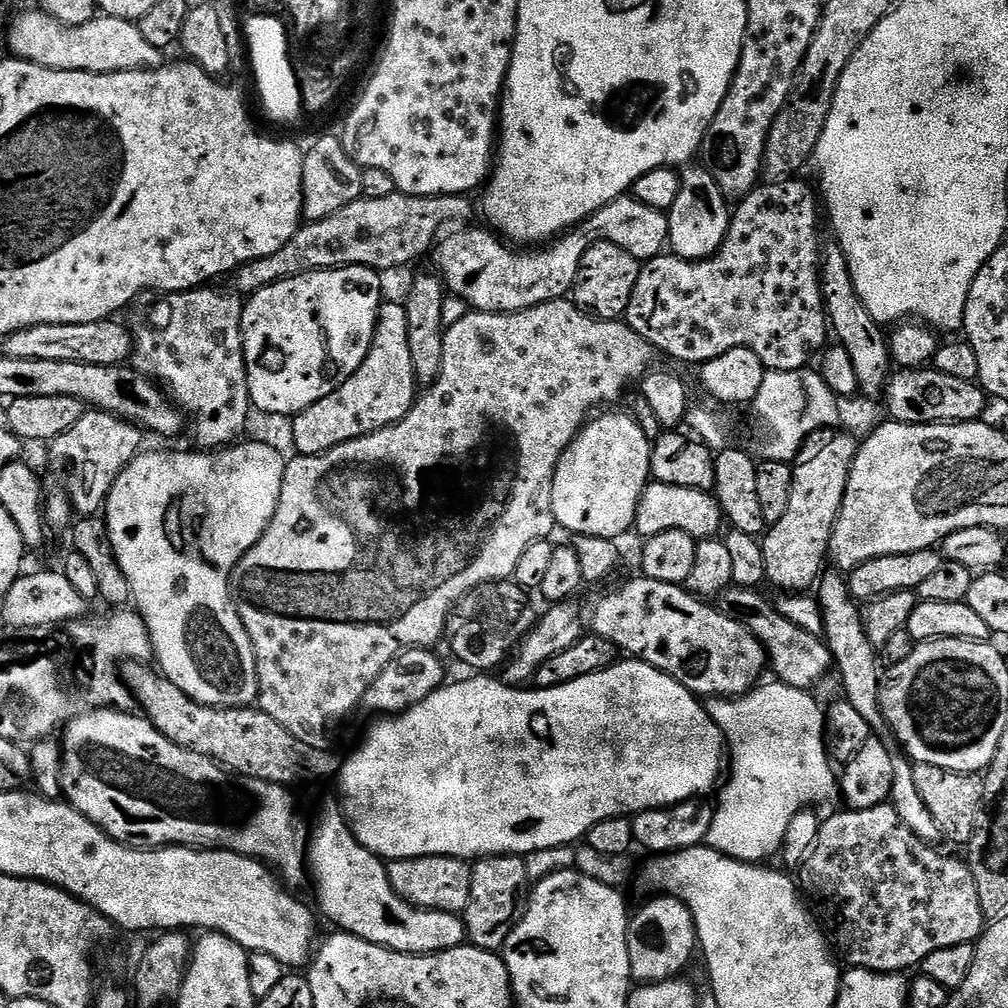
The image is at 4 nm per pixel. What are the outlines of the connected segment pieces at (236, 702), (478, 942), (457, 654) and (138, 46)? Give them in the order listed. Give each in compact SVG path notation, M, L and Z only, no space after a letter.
M233 443L219 450L191 450L192 452L147 452L141 451L116 475L108 499L102 509L103 519L108 525L108 537L112 543L112 552L116 555L118 566L132 592L131 603L135 611L144 619L148 628L148 637L152 640L152 650L159 671L182 694L206 706L215 708L247 708L257 703L260 691L256 685L256 659L252 653L252 643L238 618L236 608L232 605L232 593L228 586L228 578L232 575L232 567L244 557L260 540L268 523L272 521L274 510L278 504L282 478L284 477L285 457L280 457L276 448L268 444Z
M486 856L471 865L470 896L462 913L464 934L471 947L503 949L506 938L512 933L512 925L521 915L530 888L524 862L522 856Z
M511 579L479 584L464 593L463 598L452 605L446 625L446 637L453 646L453 657L469 664L472 670L494 670L492 668L503 665L525 627L524 596L525 589Z
M43 10L24 12L11 17L8 48L13 57L28 60L43 68L59 72L129 72L139 68L158 68L162 63L161 49L150 46L142 38L139 23L103 14L82 26L66 26Z

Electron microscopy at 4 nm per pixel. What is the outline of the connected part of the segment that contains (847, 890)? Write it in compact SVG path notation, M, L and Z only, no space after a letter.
M891 803L870 806L870 810L843 811L834 813L829 820L821 819L812 848L799 865L798 887L835 955L844 959L848 968L904 974L934 950L980 939L986 917L978 902L978 886L961 857L947 856L939 852L939 847L922 842L900 821Z

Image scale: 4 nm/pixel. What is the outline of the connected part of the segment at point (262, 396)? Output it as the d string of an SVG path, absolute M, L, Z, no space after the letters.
M345 264L343 268L321 268L289 276L247 297L240 333L244 339L248 399L255 411L257 408L268 416L291 418L329 396L356 373L376 329L376 314L382 303L380 280L381 273L375 268Z

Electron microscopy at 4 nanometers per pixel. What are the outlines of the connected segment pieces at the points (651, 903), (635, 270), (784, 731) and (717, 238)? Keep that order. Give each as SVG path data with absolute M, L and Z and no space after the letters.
M657 895L655 898L657 900L648 900L644 905L641 906L640 909L633 911L631 913L629 922L628 922L628 953L630 954L630 974L632 975L632 980L639 982L640 984L657 984L658 982L662 982L663 980L670 980L681 975L680 972L683 970L684 966L691 960L692 955L697 955L698 952L698 941L696 939L696 928L695 928L695 920L692 917L691 910L688 909L687 905L685 905L682 901L679 900L678 897L670 896L670 895Z
M598 242L582 254L582 262L578 266L578 276L574 278L574 286L570 293L572 303L577 304L583 312L595 316L598 320L619 320L627 313L630 298L634 294L634 286L638 282L641 261L635 260L622 246L614 246L614 242Z
M779 682L771 683L761 683L751 692L735 698L712 698L706 704L708 717L720 728L730 757L726 779L715 793L716 804L712 808L706 844L734 860L770 861L768 859L775 852L777 855L783 849L786 826L790 824L793 814L811 809L816 806L812 804L820 804L832 795L835 797L838 792L838 776L835 771L832 773L833 765L824 746L825 709L822 704L820 708L811 691L795 689Z
M703 167L683 169L674 204L668 209L668 246L671 255L704 260L718 251L728 229L730 204L723 190Z

